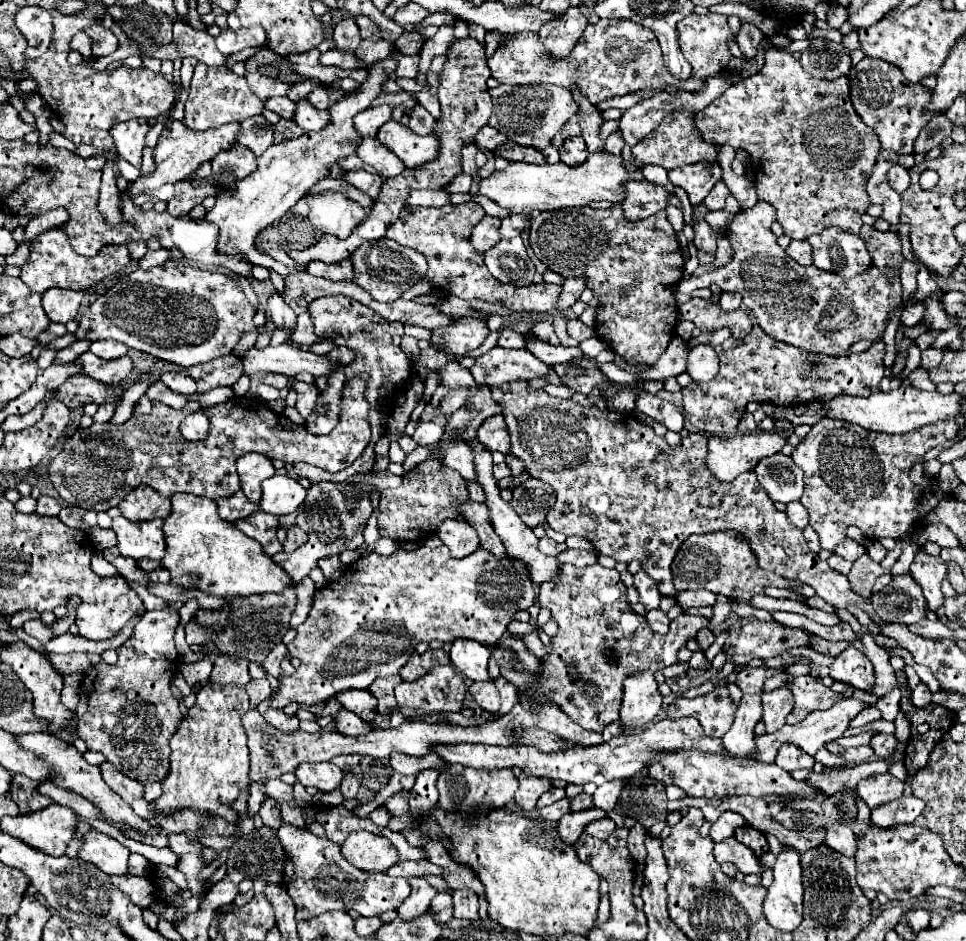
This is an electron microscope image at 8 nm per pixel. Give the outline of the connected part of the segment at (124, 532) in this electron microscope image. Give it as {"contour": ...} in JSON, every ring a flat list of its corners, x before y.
{"contour":[[123,516,113,518,111,526,119,540,121,556,129,556,133,560,151,558,161,560,165,556,165,536,163,536,163,520,151,522,131,522]]}

